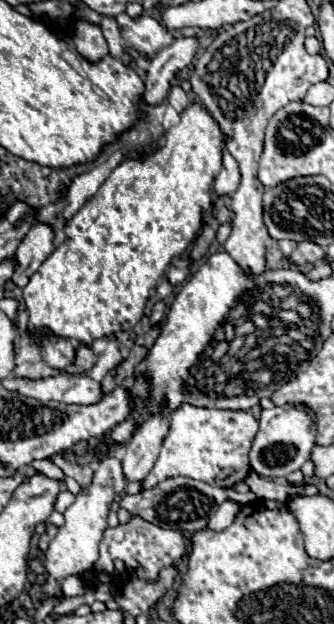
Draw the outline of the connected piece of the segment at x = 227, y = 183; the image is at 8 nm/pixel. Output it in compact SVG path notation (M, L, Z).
M224 152L222 156L222 170L214 180L214 190L218 196L222 194L232 194L240 184L240 170L230 152Z

